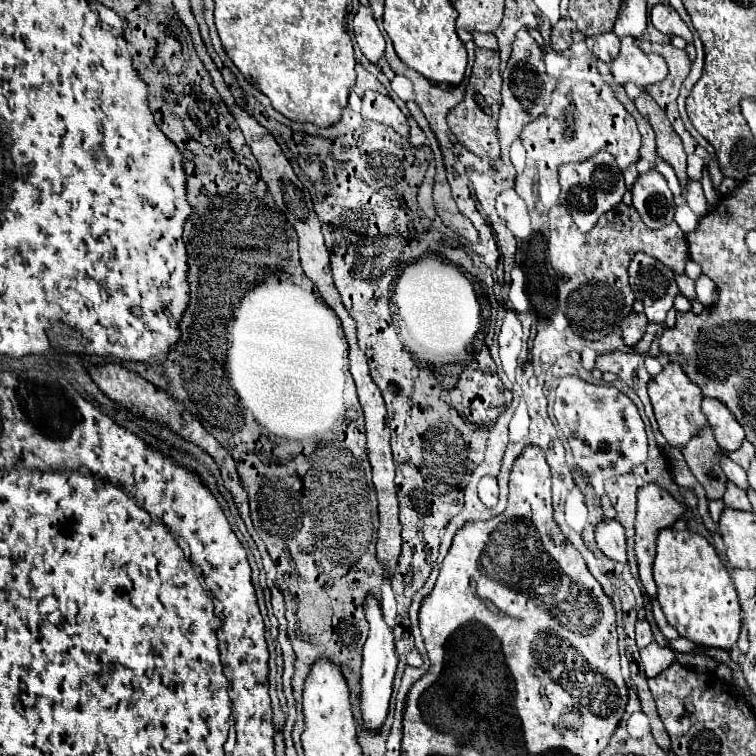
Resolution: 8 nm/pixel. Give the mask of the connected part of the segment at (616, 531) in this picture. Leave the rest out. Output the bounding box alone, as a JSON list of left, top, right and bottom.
[596,520,626,564]

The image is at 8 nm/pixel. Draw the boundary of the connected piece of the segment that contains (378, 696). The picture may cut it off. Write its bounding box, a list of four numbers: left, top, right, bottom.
[360,598,398,734]

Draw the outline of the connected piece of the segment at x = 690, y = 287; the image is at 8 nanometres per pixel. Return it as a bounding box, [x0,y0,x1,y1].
[676,274,696,300]

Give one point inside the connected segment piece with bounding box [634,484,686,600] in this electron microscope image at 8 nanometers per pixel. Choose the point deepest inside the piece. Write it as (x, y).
(657, 509)

